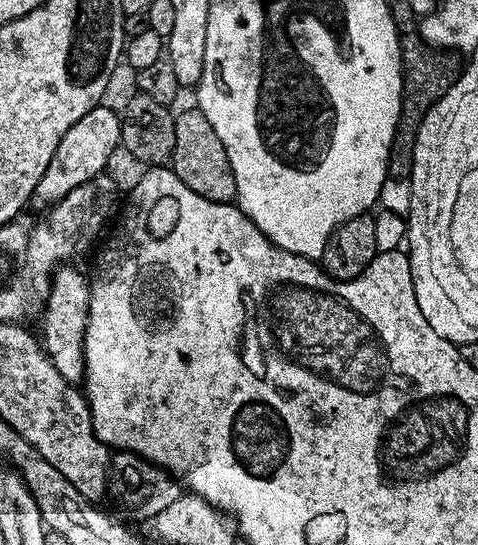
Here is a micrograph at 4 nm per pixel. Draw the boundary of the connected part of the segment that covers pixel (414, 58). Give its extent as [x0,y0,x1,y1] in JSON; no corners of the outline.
[389,29,461,179]

